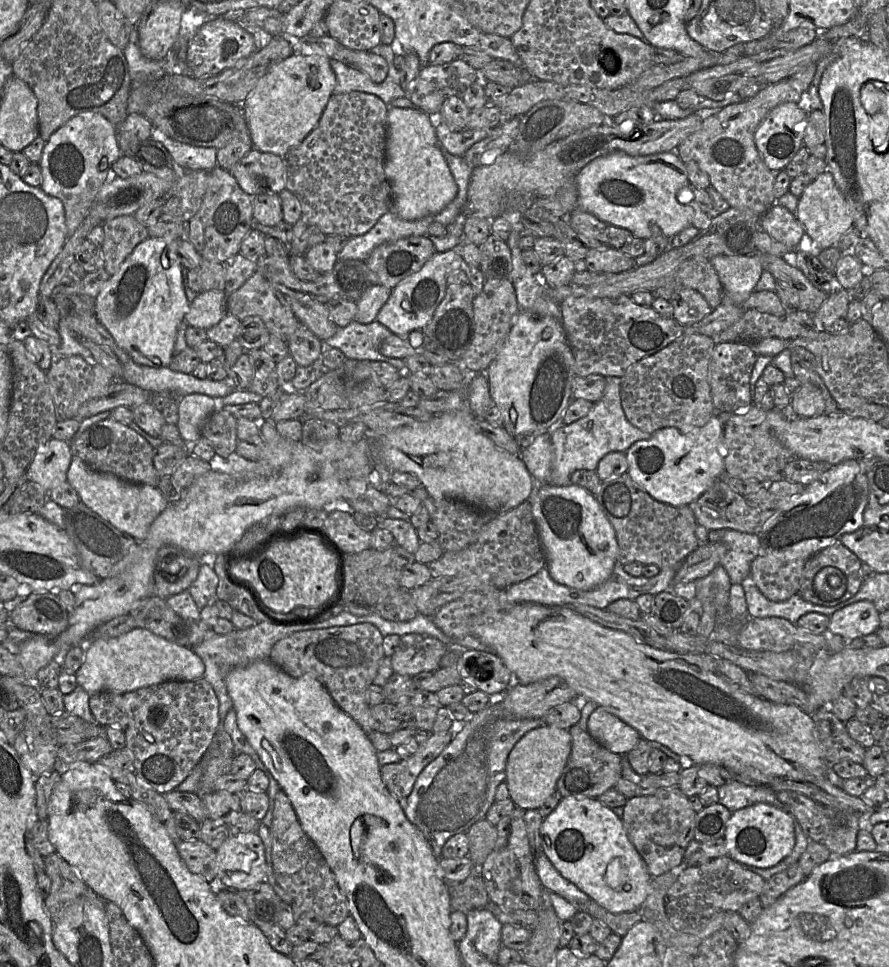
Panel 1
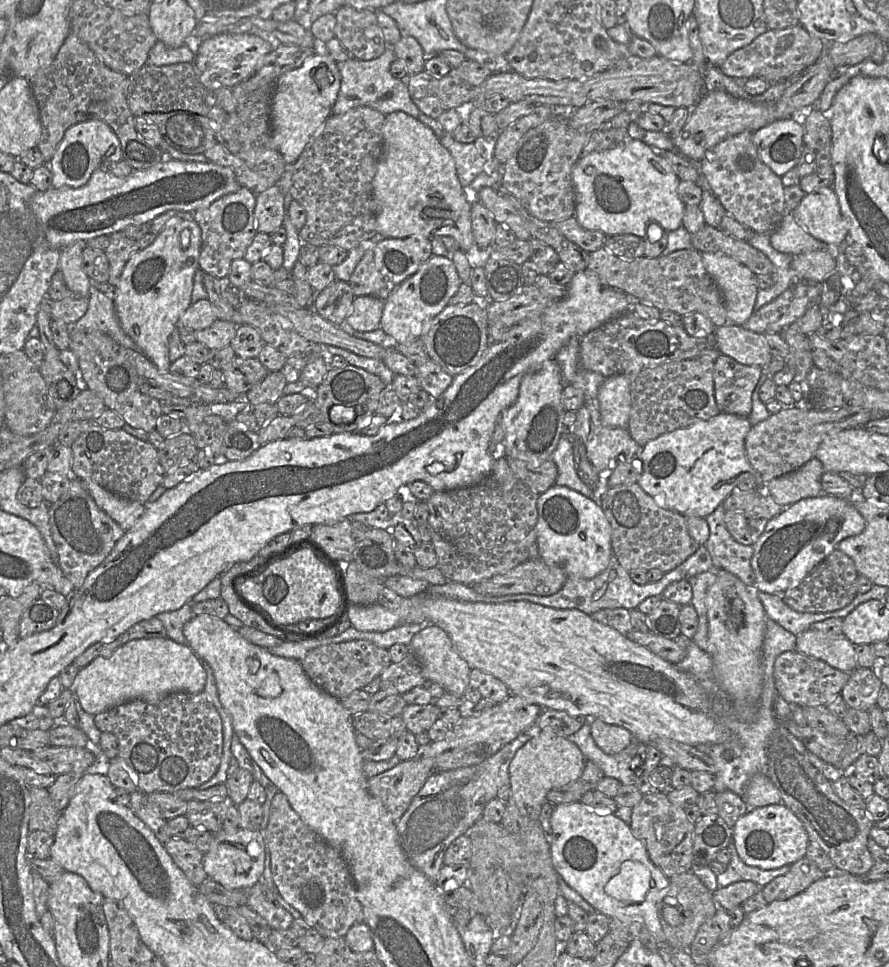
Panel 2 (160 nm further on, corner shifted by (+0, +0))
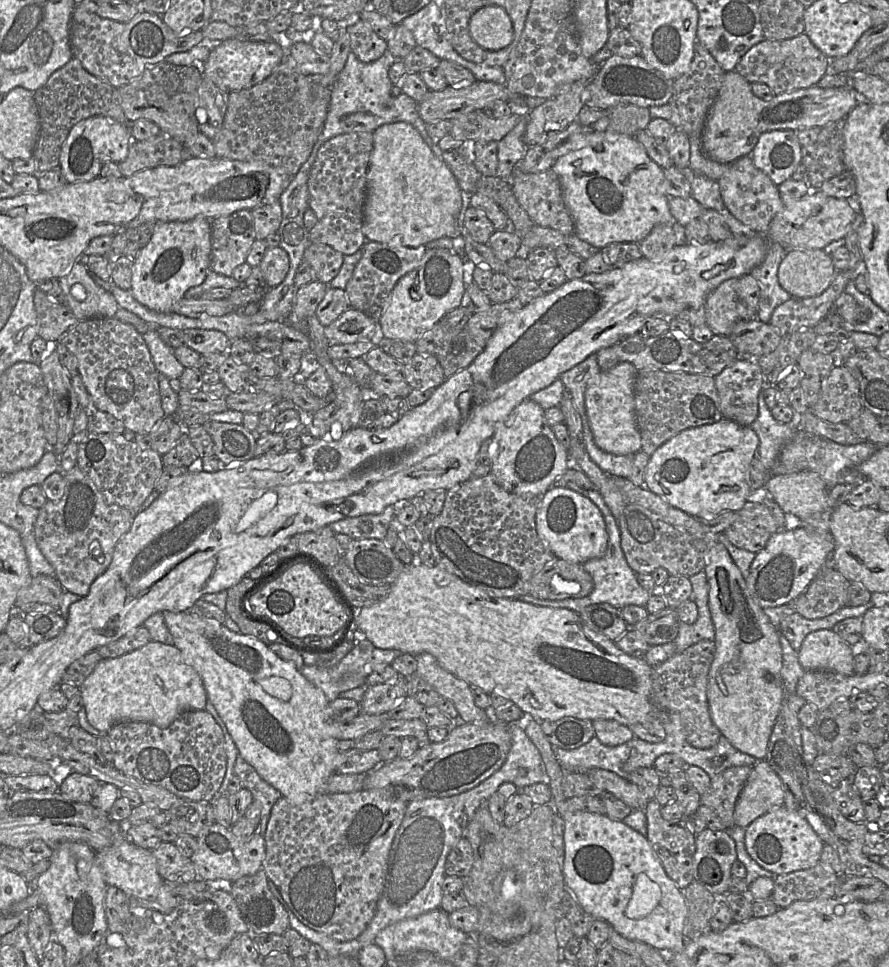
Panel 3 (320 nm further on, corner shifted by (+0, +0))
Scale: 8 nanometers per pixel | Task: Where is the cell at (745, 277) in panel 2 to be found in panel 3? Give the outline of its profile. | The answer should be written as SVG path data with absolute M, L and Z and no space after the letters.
M737 278L722 282L706 300L706 325L714 335L728 337L734 325L742 320L737 311L737 282Z

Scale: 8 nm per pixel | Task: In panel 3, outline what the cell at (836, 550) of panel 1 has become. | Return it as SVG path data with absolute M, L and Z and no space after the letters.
M835 567L824 568L807 589L792 600L792 610L807 619L818 619L846 606L851 582Z

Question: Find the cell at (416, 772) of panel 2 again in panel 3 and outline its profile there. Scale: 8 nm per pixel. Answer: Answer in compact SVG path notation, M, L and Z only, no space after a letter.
M387 789L320 793L302 804L294 804L285 797L277 800L264 835L266 853L262 869L301 923L340 942L356 938L367 928L376 911L390 849L407 805Z

